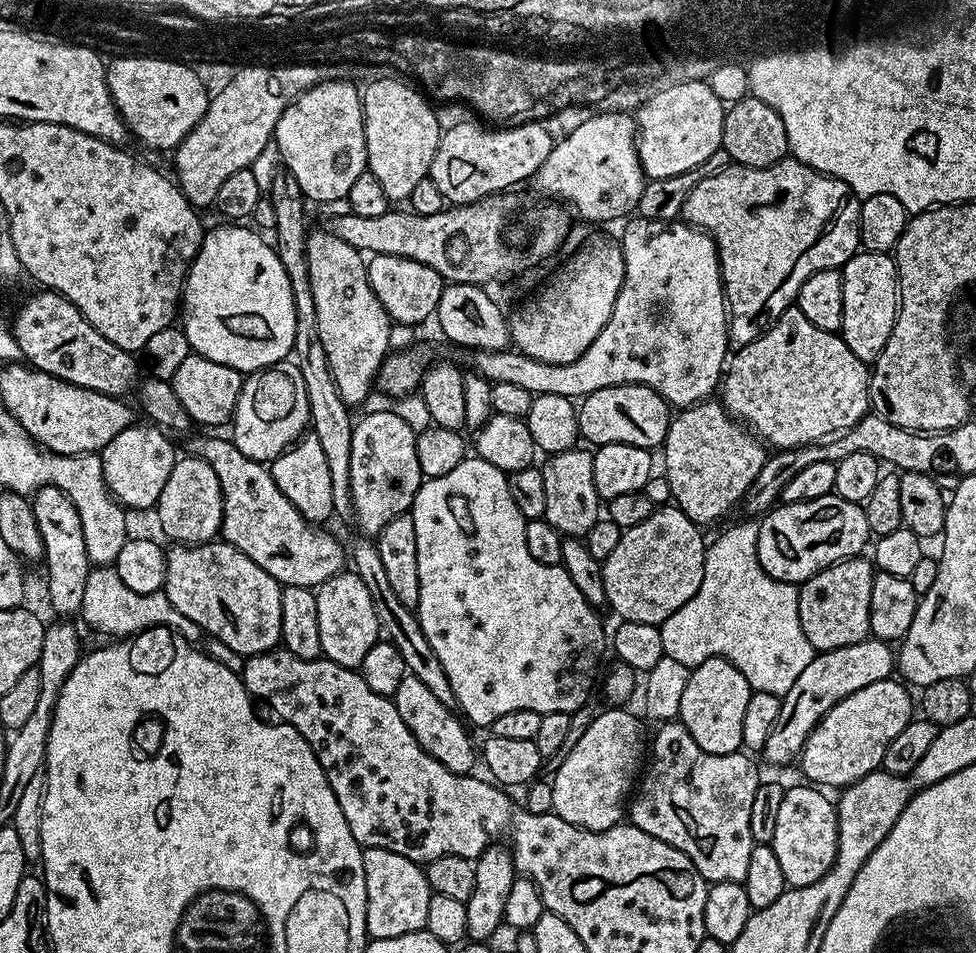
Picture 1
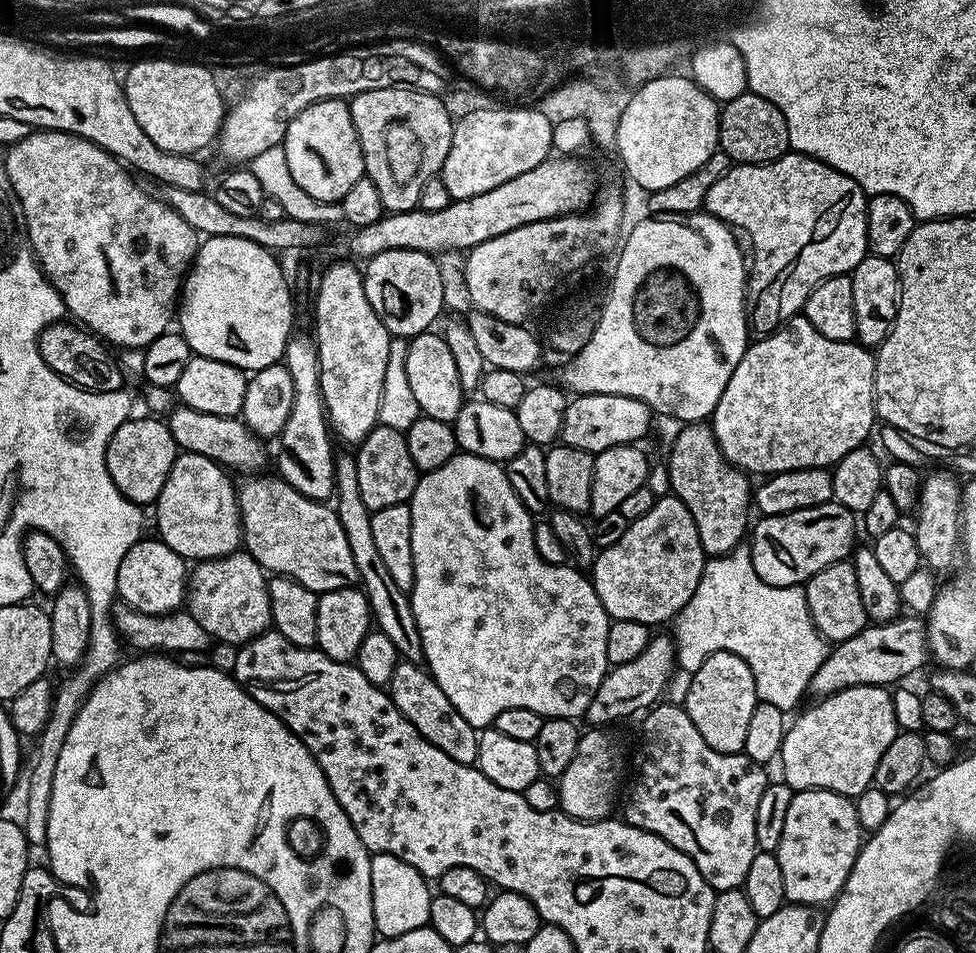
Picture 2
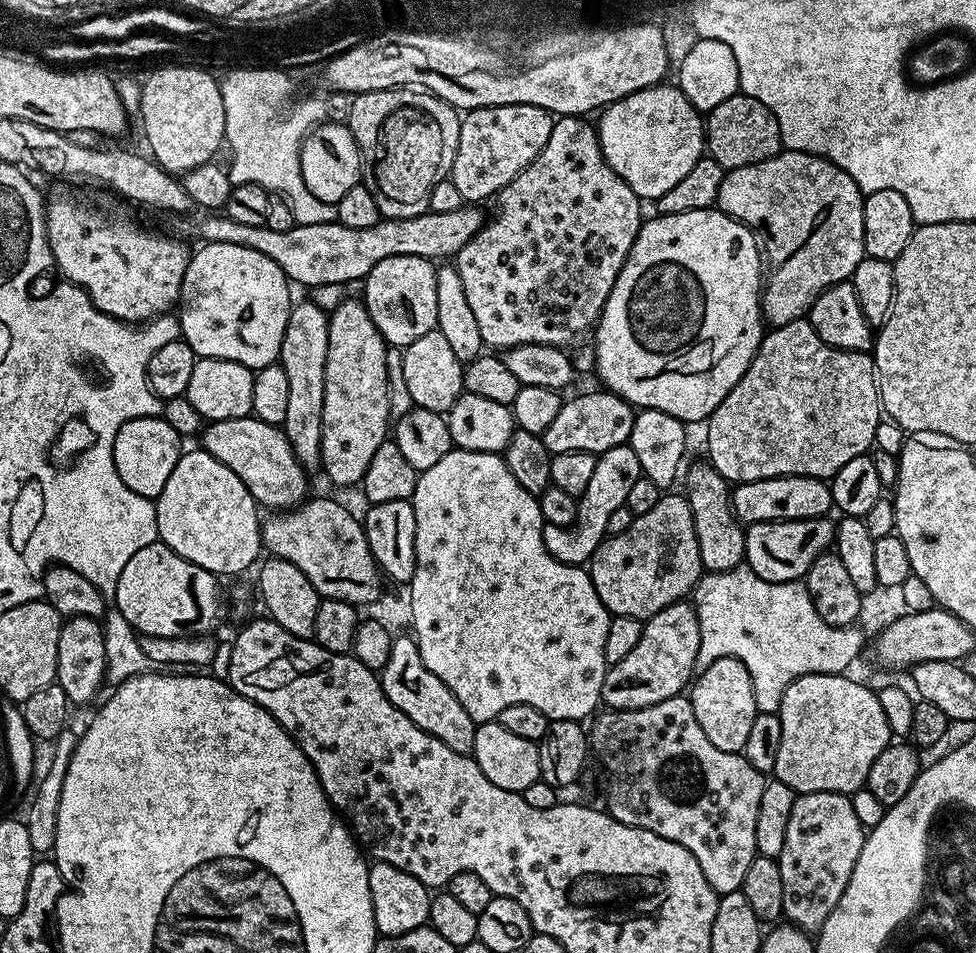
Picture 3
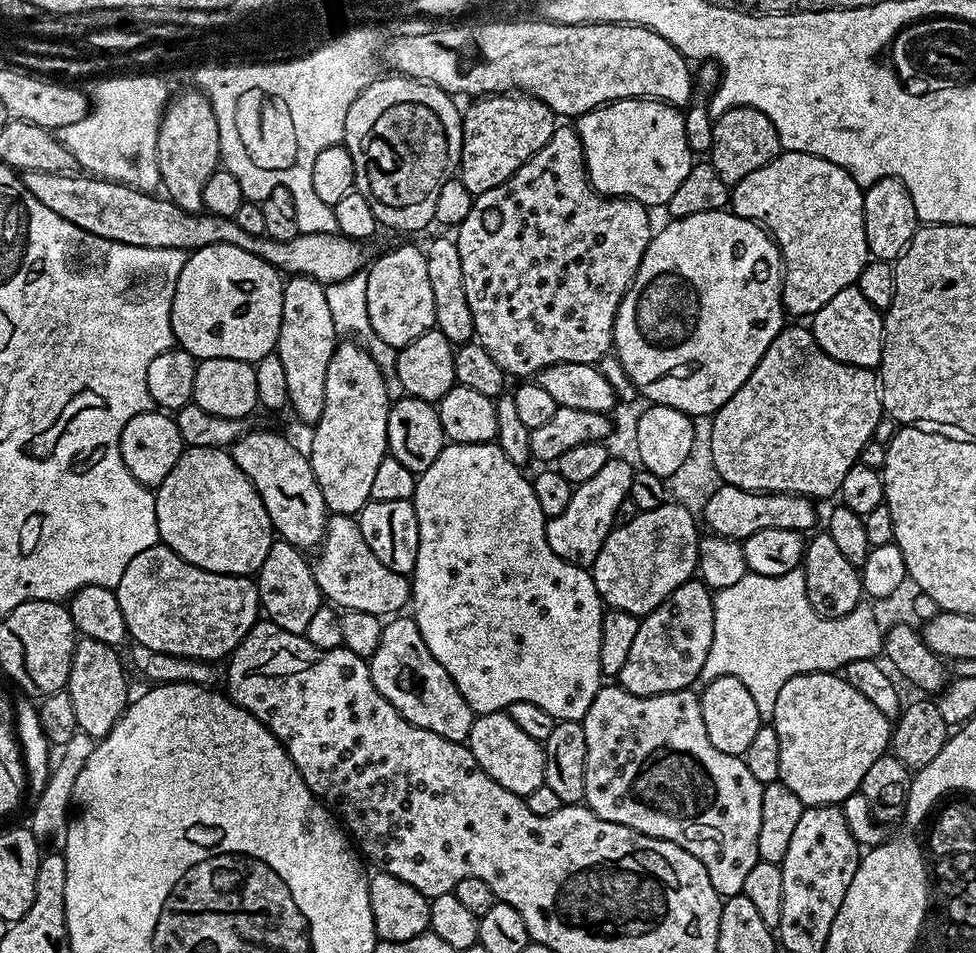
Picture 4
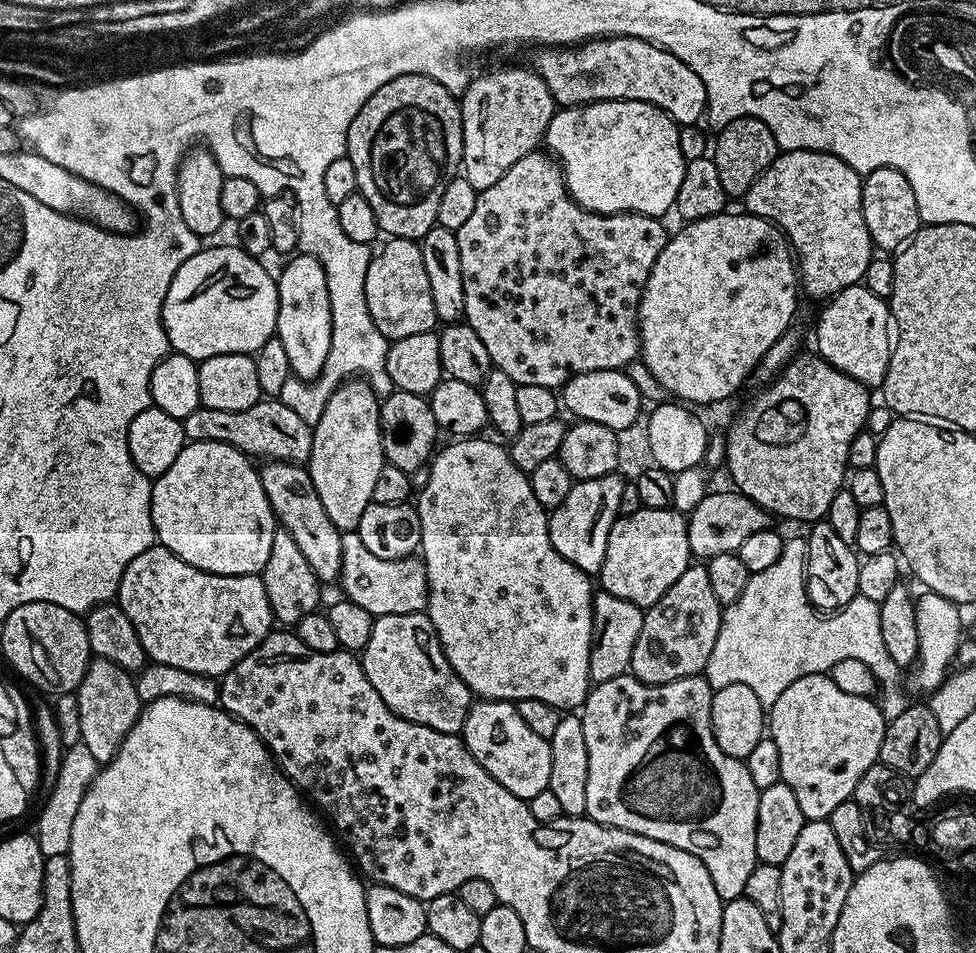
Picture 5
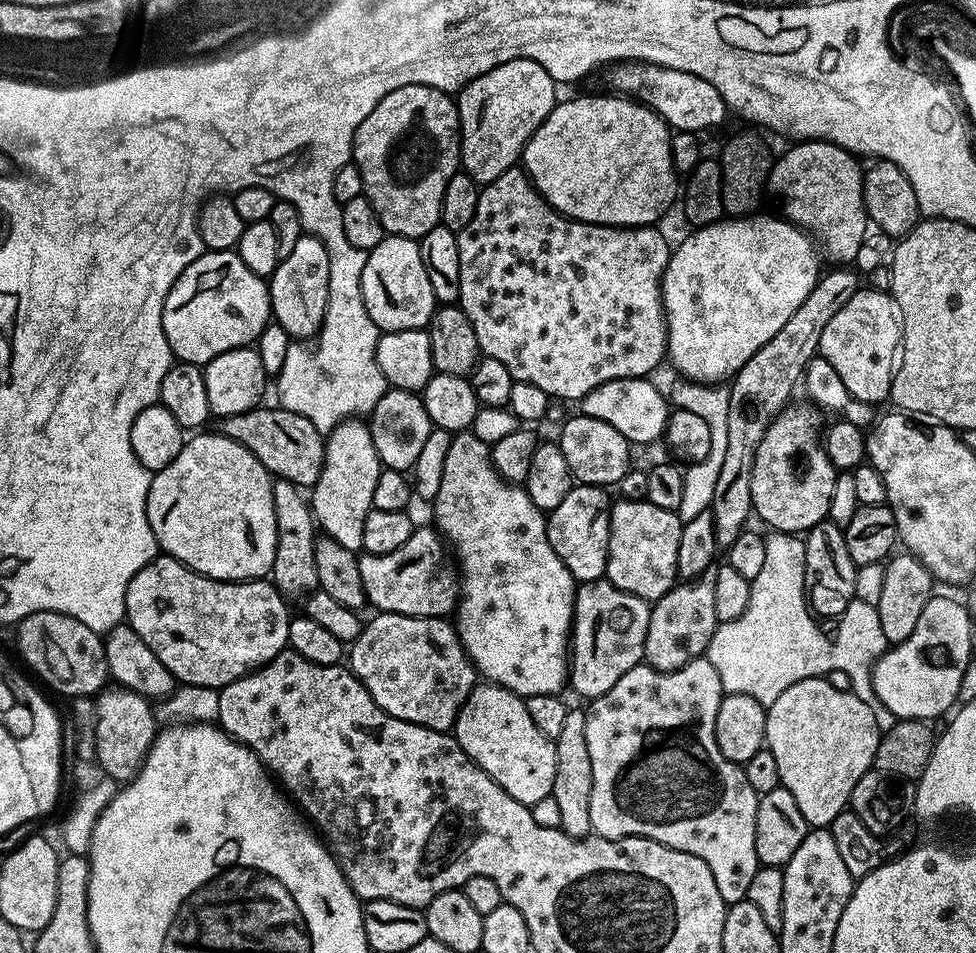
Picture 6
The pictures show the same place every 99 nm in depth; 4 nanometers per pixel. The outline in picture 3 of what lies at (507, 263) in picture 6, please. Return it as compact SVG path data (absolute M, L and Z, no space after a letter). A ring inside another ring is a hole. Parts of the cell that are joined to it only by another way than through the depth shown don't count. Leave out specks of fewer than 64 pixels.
M562 116L559 117L552 125L552 133L546 142L546 146L536 155L534 162L530 162L530 166L526 166L526 170L522 170L511 182L503 188L501 192L497 192L494 197L496 203L496 213L490 216L483 228L478 230L478 234L474 234L474 238L470 238L470 242L466 242L466 246L462 246L462 250L456 253L454 257L454 267L458 270L458 274L462 278L462 286L466 289L466 302L470 302L470 310L474 310L474 319L478 322L478 330L482 330L482 338L485 345L492 350L507 350L509 348L517 348L523 344L545 344L546 346L554 346L555 348L564 348L572 344L579 338L583 332L591 333L596 327L596 322L600 318L600 312L606 306L606 298L610 298L610 290L614 290L614 282L618 282L618 274L622 270L622 266L626 262L626 258L630 254L630 246L634 246L634 238L638 238L638 230L642 223L642 215L640 216L640 207L642 201L640 197L634 194L634 190L630 190L630 186L618 174L614 174L614 170L606 162L606 158L600 149L600 137L597 129L588 125L589 121L582 116Z

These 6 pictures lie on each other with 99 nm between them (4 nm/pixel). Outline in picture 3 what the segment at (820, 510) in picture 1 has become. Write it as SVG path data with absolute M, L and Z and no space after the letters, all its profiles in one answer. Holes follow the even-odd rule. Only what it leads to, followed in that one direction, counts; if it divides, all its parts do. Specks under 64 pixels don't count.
M819 516L813 520L775 520L769 524L747 525L744 533L744 558L758 578L777 584L807 577L810 566L833 547L836 524Z

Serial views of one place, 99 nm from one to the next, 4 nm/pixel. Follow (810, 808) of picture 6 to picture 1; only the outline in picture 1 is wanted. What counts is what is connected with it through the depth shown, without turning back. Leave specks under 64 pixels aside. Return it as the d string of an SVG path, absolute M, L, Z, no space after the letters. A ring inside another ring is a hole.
M889 678L870 682L870 686L862 686L862 690L842 698L842 702L821 718L800 753L798 767L804 771L803 779L828 790L843 790L866 774L877 771L886 746L890 746L914 719L914 696L907 690L899 679Z

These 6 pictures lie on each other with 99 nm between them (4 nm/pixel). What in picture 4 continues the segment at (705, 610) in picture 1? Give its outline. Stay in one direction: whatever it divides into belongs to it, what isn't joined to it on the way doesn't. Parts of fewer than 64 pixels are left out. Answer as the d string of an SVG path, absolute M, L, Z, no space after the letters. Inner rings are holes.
M803 567L790 570L781 576L757 576L749 574L735 586L726 586L713 595L713 642L702 665L699 679L707 682L714 678L733 676L750 690L754 706L758 706L761 721L771 721L774 702L790 678L807 672L836 672L844 670L848 663L858 659L876 660L881 655L884 632L880 630L874 610L861 606L845 616L820 616L808 597Z

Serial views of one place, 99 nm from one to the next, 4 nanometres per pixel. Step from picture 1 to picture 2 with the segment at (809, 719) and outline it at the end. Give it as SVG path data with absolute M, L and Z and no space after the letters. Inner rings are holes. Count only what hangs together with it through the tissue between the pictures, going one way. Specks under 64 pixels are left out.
M904 614L895 620L887 620L885 624L872 622L854 634L854 638L846 638L829 651L822 666L818 666L814 678L810 678L808 692L814 694L813 697L823 698L854 686L896 686L907 681L904 679L911 672L918 671L929 656L928 629L919 615Z

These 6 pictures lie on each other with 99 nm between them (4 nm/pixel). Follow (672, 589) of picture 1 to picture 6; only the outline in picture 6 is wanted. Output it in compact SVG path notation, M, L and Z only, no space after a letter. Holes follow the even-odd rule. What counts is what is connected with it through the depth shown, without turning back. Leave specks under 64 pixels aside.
M617 499L610 514L608 570L606 578L618 590L649 602L660 600L678 584L678 542L682 538L680 517L647 500Z

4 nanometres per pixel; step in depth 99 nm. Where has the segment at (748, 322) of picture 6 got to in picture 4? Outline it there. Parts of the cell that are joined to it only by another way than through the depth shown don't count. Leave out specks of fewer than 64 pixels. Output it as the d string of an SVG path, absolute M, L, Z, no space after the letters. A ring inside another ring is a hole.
M730 210L690 214L669 219L667 222L669 224L661 232L659 229L653 235L650 246L646 246L646 254L642 254L642 262L618 306L614 334L612 335L614 356L620 359L620 364L624 367L629 382L636 387L635 391L650 400L653 405L661 404L673 407L674 410L682 411L688 417L712 416L739 390L742 382L746 382L746 378L750 378L754 366L758 366L762 354L766 354L766 346L770 346L770 342L774 342L774 338L780 333L780 329L785 327L786 313L780 297L782 287L780 248L776 245L775 240L768 235L763 224L736 216Z

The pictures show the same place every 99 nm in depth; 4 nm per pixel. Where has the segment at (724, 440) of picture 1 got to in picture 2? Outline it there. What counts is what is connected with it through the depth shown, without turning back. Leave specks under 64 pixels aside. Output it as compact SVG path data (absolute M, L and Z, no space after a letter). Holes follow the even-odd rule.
M688 422L681 428L684 429L677 434L666 459L671 495L678 497L686 510L690 510L694 526L698 526L698 538L702 538L705 557L721 556L737 548L749 531L749 477L722 454L707 423Z

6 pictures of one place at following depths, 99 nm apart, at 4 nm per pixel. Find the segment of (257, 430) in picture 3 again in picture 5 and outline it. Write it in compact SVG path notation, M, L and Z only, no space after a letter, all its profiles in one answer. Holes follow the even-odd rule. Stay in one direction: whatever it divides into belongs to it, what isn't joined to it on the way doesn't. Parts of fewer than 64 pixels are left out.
M273 460L265 465L265 468L259 469L260 478L279 527L288 532L290 538L294 538L298 550L302 550L310 570L314 570L321 585L335 585L342 570L342 533L334 526L334 522L330 522L330 516L323 509L307 467L281 460Z

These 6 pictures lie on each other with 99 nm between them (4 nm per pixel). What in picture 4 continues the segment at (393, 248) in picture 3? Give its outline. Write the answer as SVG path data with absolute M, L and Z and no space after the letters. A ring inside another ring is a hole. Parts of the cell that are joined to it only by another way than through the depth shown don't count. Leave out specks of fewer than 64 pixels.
M26 172L22 176L22 186L42 202L49 210L54 210L58 218L66 218L89 236L100 240L113 240L115 244L129 244L143 248L177 248L191 253L198 248L229 244L242 250L250 250L258 258L284 274L310 276L322 285L330 285L350 278L361 271L364 264L365 245L339 232L301 232L288 242L278 242L269 236L251 236L238 226L235 219L213 216L207 210L187 212L175 202L151 192L142 192L117 180L103 180L91 174L42 174Z

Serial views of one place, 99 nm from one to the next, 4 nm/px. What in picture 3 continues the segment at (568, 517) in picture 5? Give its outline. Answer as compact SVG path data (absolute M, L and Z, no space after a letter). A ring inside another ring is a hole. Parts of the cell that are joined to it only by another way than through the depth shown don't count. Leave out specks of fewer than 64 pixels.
M619 444L610 450L599 453L594 481L596 508L577 507L576 520L568 528L545 524L544 541L548 553L563 564L587 565L598 550L600 543L608 536L606 522L609 520L610 514L614 514L614 510L618 510L618 506L628 503L630 489L634 487L634 482L638 482L641 475L639 456L628 444Z

